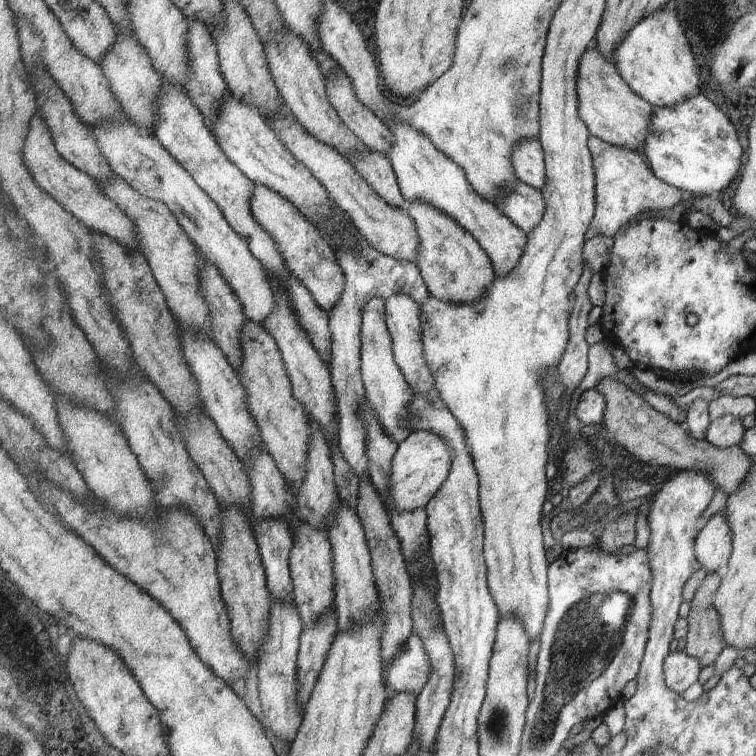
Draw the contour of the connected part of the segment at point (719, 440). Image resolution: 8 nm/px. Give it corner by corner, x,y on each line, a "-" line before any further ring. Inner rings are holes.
721,415
707,425
702,438
719,448
732,447
746,440
747,431
741,426
741,420
735,415

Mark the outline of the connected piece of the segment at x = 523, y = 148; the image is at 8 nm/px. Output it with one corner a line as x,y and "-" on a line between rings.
540,139
520,143
512,156
519,180
542,192
548,182
545,154

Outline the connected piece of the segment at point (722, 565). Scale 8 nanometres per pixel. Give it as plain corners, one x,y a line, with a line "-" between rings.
722,510
721,512
714,513
704,523
703,528
699,530
699,534
694,542
694,550
699,567
705,568
707,573
720,573
722,575
730,558
731,542
732,534
725,512

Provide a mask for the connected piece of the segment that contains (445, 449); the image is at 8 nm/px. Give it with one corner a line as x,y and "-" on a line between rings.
430,430
413,431
406,441
399,444
398,453
394,456
392,502
389,506
398,511
425,509
450,477
453,454
441,435

